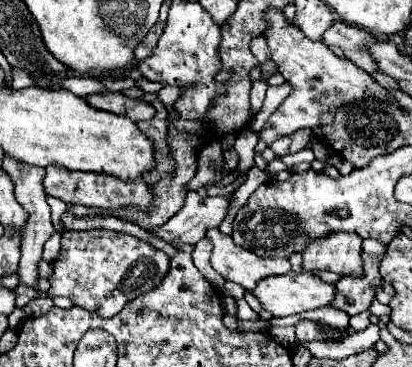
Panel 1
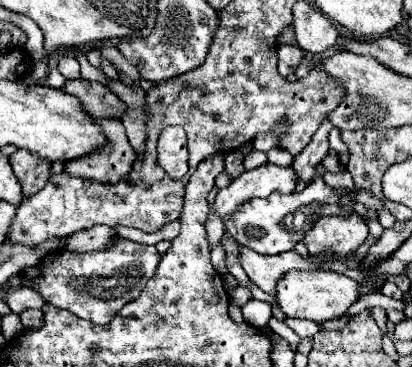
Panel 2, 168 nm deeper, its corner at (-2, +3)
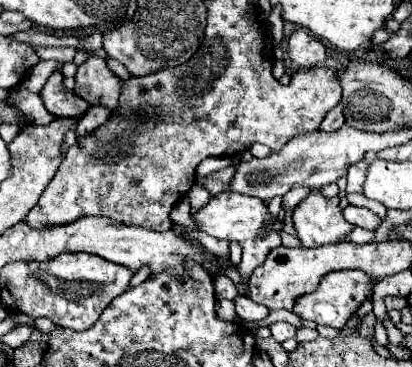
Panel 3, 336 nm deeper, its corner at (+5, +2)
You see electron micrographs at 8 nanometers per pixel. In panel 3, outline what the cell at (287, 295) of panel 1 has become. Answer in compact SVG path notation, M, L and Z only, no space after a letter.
M333 271L333 273L327 273L313 293L307 293L305 297L297 299L297 305L293 307L293 313L299 315L305 321L313 321L317 325L329 325L329 327L341 329L347 323L351 311L355 307L359 307L373 293L373 283L375 283L375 279L365 275L363 271Z

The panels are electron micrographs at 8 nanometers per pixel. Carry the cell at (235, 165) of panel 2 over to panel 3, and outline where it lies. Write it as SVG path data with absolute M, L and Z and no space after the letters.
M225 167L225 169L221 169L221 171L215 171L213 175L209 175L209 177L205 179L203 187L205 187L207 191L211 191L211 195L219 195L219 193L227 191L229 179L233 177L233 173L235 173L235 167Z

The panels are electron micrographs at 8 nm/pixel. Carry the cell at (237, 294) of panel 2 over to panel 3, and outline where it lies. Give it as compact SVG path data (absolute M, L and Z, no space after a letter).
M231 191L211 197L211 201L195 215L195 223L199 225L201 231L205 231L217 239L237 241L243 247L243 261L239 265L239 275L245 283L247 283L251 271L265 261L267 251L281 245L279 233L285 227L285 221L271 217L265 201L261 201L257 197L249 197L249 195L231 193Z

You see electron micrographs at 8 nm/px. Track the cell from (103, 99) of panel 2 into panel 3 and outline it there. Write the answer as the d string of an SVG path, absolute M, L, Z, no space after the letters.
M53 71L53 75L47 79L45 87L41 89L41 99L47 111L57 117L77 119L89 109L89 103L85 99L81 99L63 85L63 75L59 71Z

